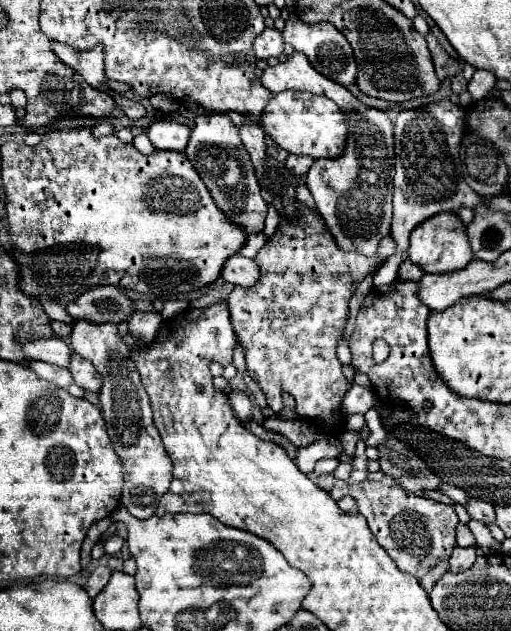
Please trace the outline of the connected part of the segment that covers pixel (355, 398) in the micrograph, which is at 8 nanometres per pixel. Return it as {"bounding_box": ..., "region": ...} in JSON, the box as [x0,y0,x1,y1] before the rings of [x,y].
{"bounding_box":[343,385,375,415],"region":[[[353,385],[351,391],[343,399],[343,411],[347,415],[351,415],[351,413],[365,413],[365,411],[369,411],[373,407],[375,407],[375,395],[373,395],[371,387]]]}

